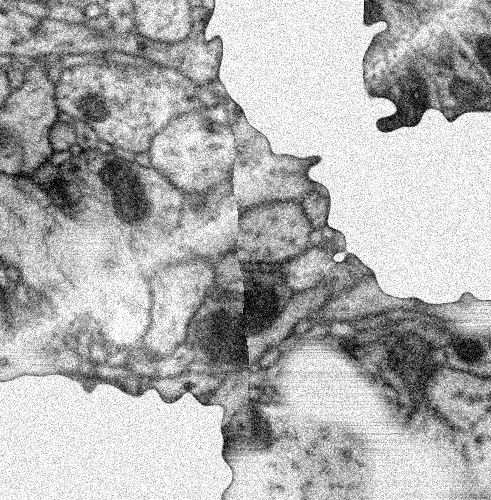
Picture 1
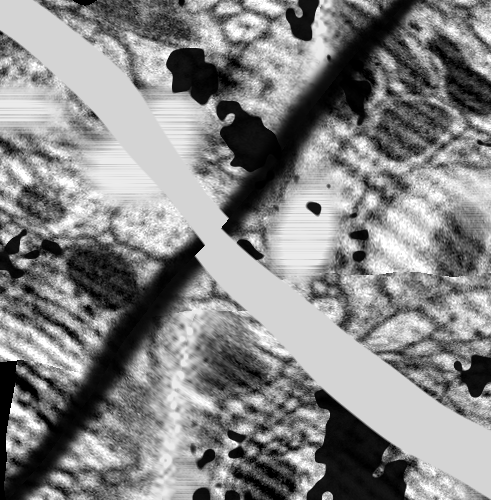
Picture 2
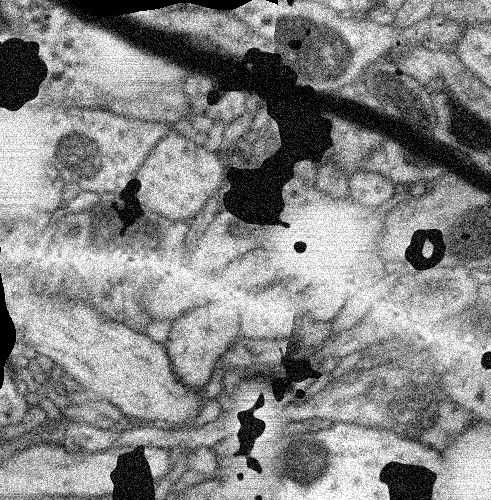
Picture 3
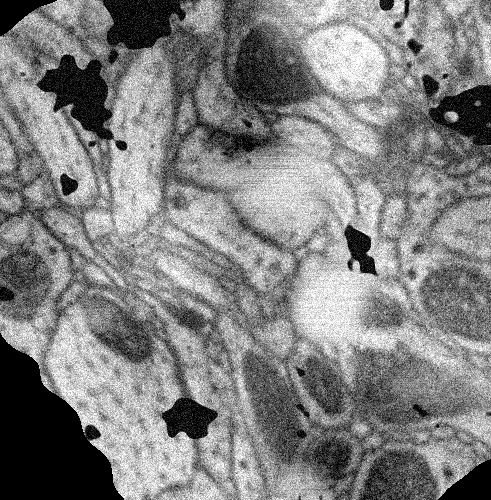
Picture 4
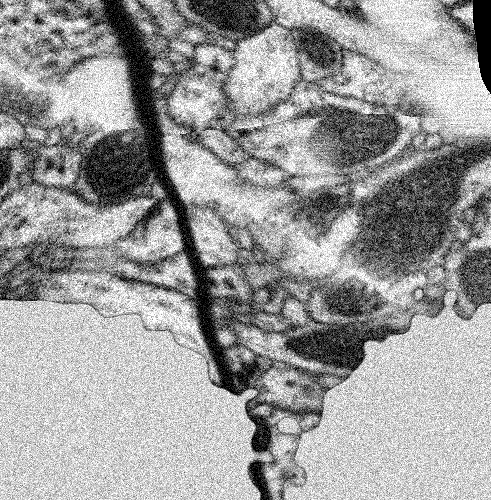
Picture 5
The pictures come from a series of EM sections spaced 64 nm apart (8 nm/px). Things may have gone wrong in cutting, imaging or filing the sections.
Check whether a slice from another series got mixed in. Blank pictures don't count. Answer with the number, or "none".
none

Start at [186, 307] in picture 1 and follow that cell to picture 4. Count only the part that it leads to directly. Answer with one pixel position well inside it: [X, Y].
[208, 158]

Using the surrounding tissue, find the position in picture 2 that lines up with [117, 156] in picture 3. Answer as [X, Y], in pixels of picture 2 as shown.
[85, 202]

